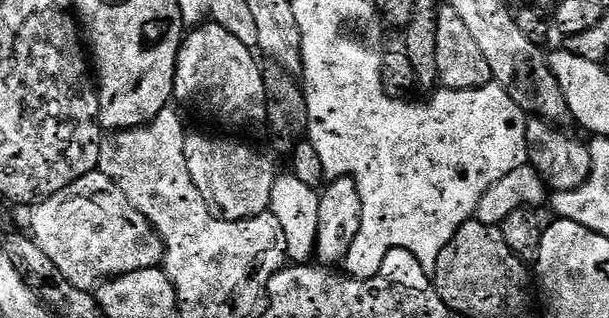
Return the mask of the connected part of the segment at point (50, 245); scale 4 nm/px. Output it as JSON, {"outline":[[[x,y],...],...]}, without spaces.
{"outline":[[[94,172],[75,180],[63,188],[63,192],[55,192],[55,196],[36,203],[31,213],[33,219],[28,229],[33,241],[43,248],[45,255],[55,263],[55,268],[59,268],[59,272],[63,272],[75,288],[93,292],[110,278],[140,270],[156,270],[165,261],[165,245],[157,235],[157,229],[150,224],[147,216],[143,216],[143,212],[139,212],[139,208],[135,208],[135,204],[131,204],[131,200],[127,200],[127,196],[123,196],[120,188],[106,174]]]}

